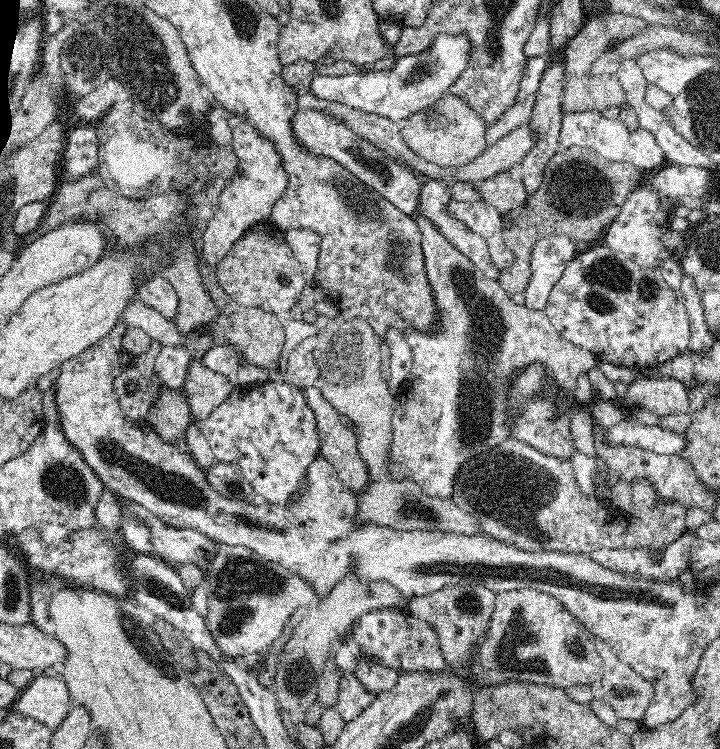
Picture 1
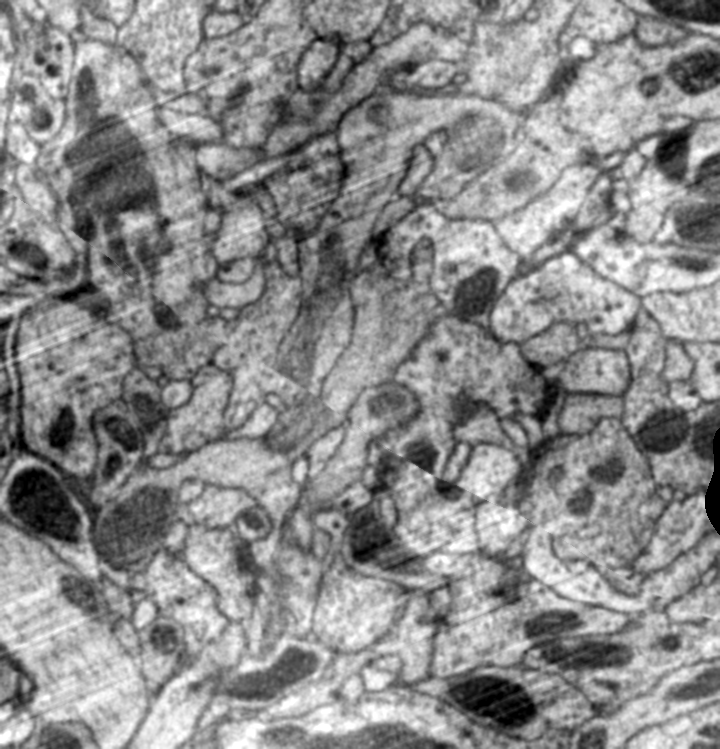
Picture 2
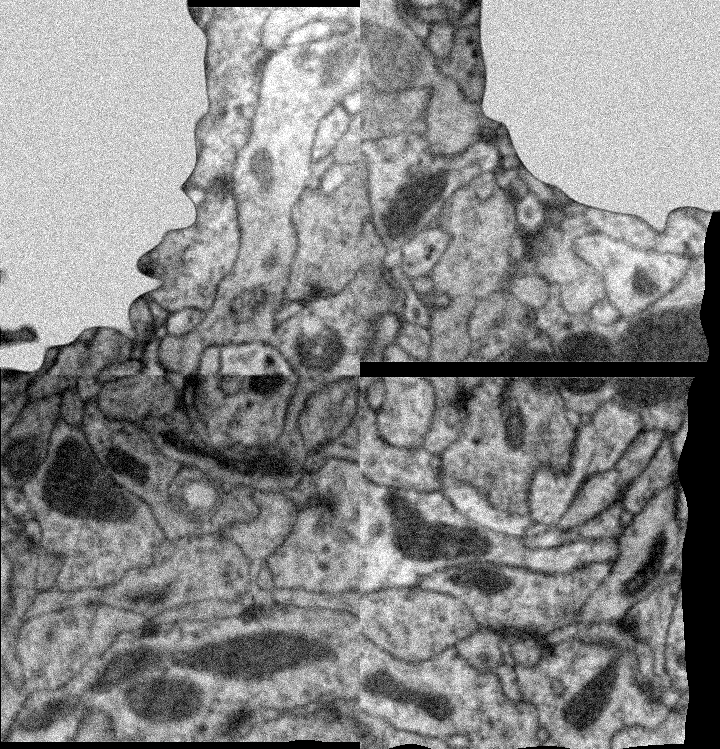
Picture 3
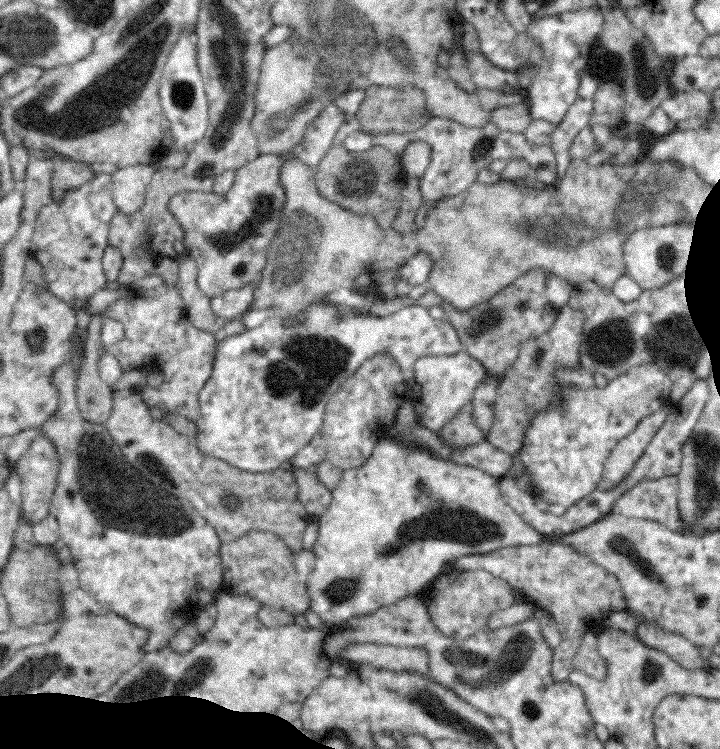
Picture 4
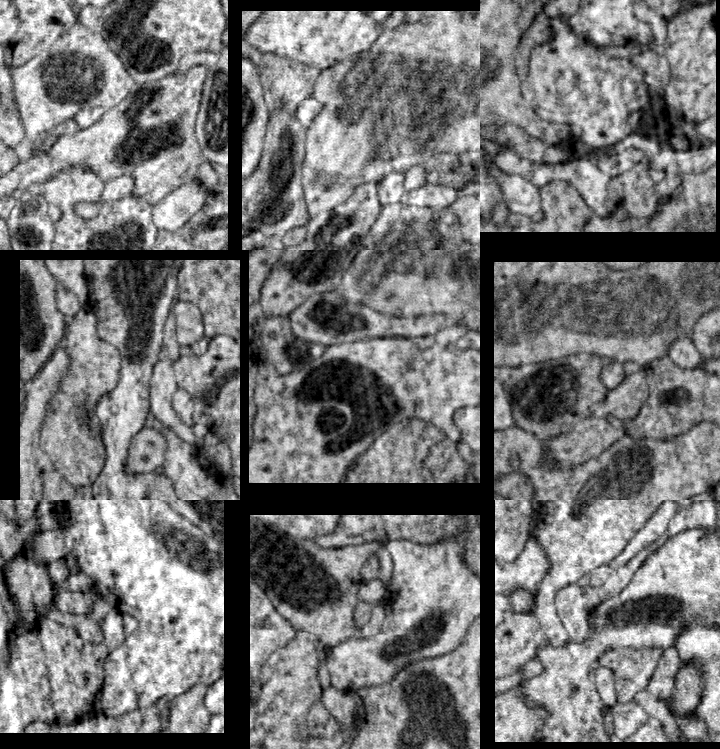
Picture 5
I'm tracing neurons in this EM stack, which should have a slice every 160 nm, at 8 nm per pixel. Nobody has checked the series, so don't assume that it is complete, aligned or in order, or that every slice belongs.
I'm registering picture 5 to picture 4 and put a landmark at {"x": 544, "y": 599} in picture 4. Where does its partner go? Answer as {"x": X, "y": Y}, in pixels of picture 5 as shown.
{"x": 598, "y": 666}

